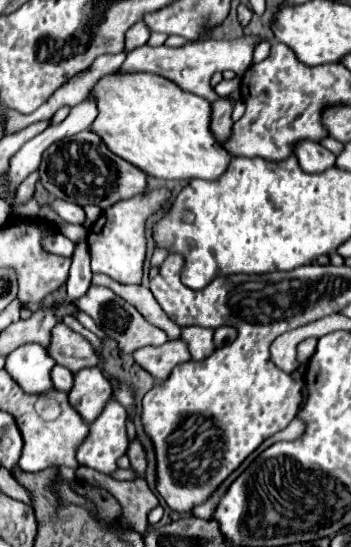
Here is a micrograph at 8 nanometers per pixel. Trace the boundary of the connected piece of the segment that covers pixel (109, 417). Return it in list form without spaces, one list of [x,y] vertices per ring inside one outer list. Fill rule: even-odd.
[[[110,400],[76,450],[76,460],[80,466],[110,474],[118,468],[116,460],[126,454],[126,448],[126,410],[116,400]]]

